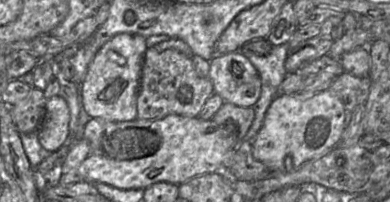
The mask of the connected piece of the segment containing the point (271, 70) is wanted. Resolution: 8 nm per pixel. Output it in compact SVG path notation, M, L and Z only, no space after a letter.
M288 42L273 45L267 55L258 55L250 50L241 51L255 66L261 79L261 94L254 105L255 118L245 136L245 140L253 139L263 124L266 112L277 94L278 87L287 75L285 61L289 51Z

